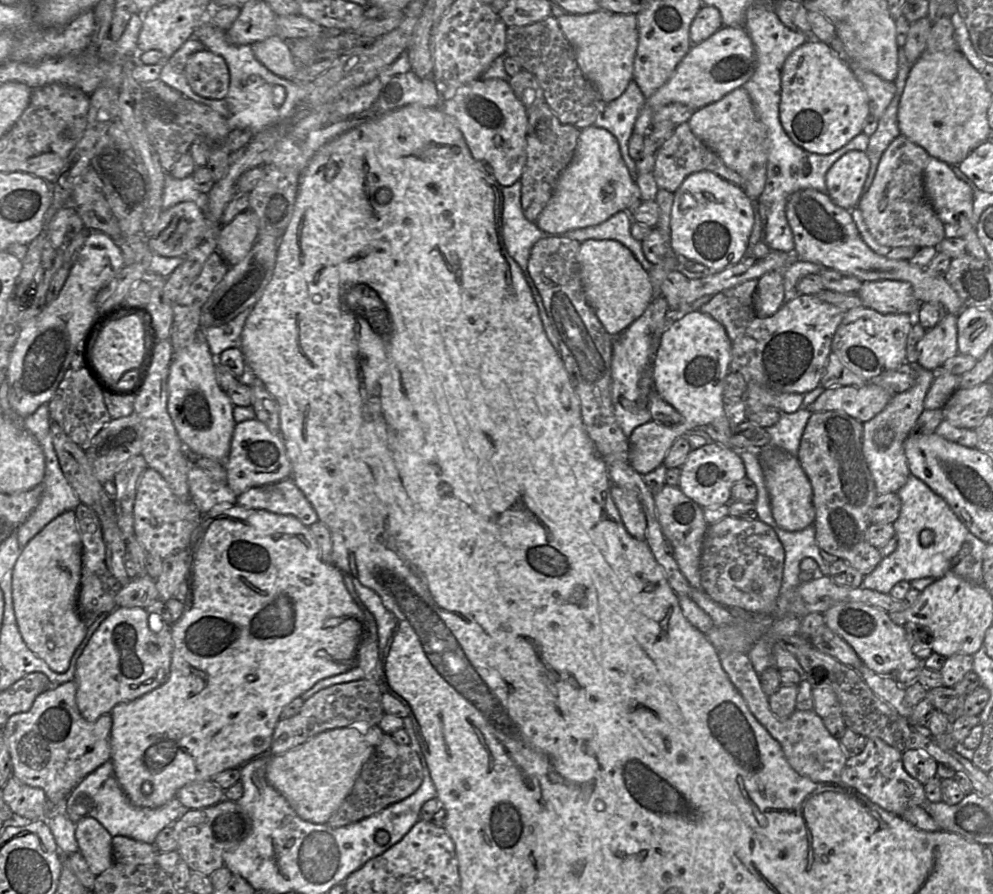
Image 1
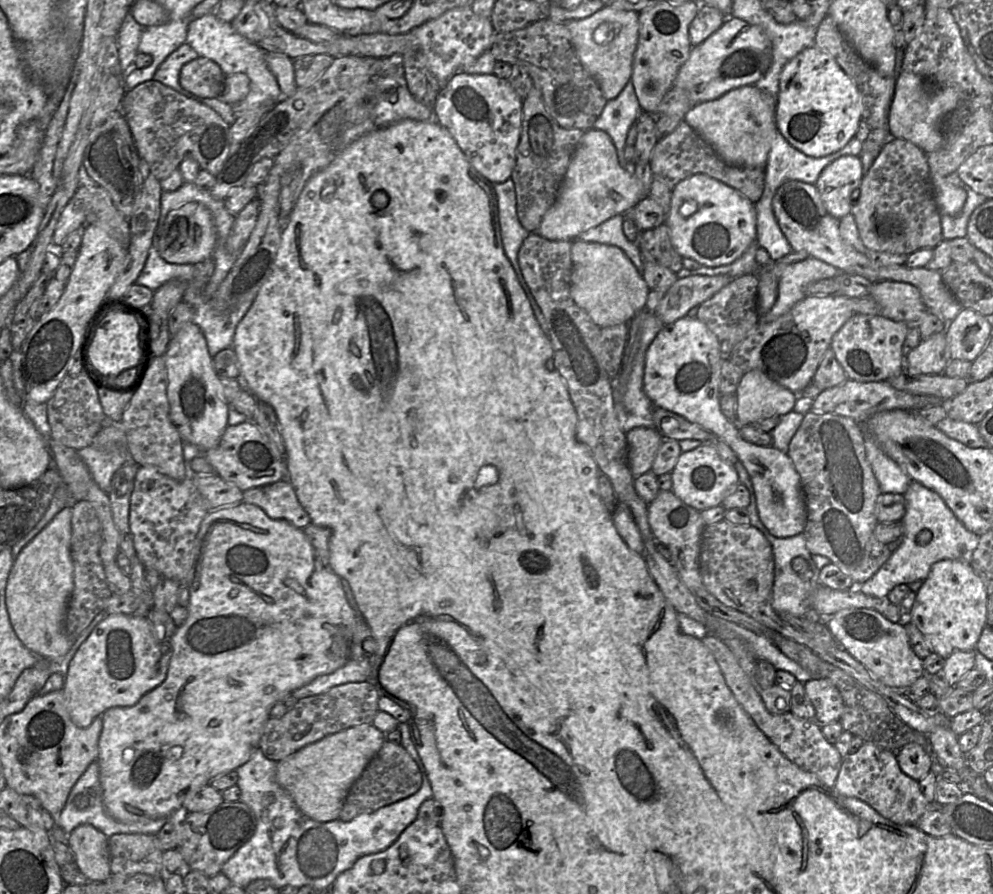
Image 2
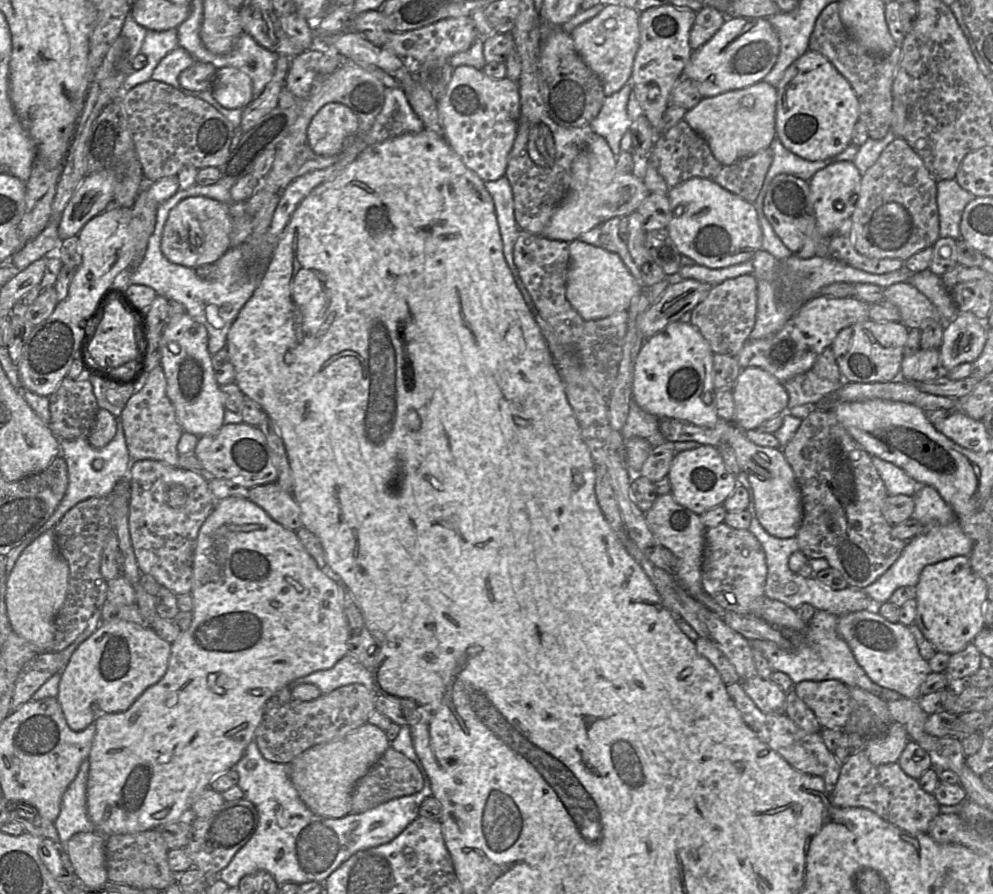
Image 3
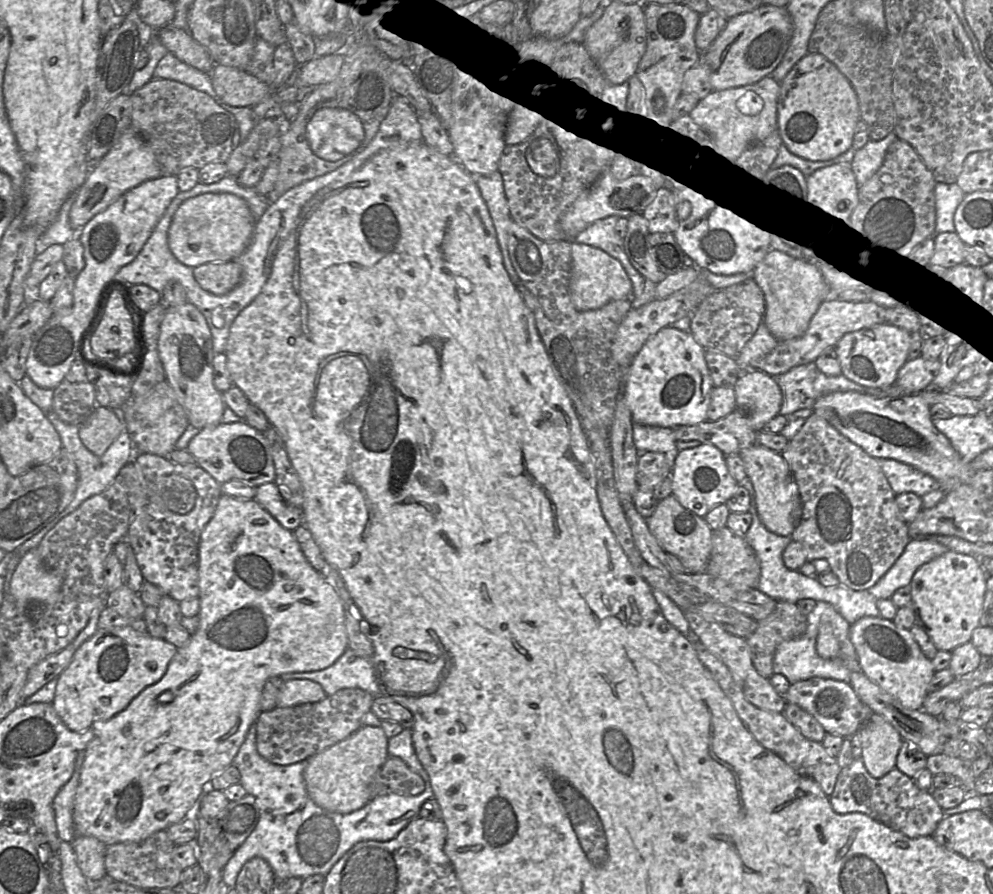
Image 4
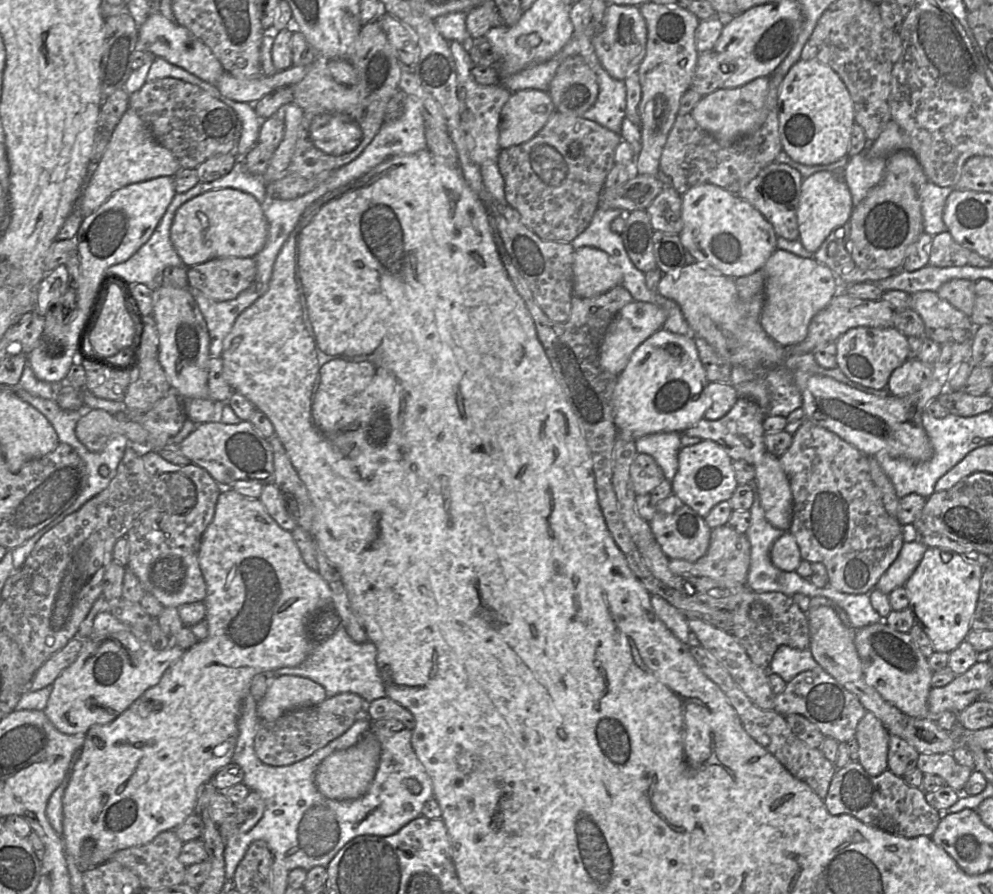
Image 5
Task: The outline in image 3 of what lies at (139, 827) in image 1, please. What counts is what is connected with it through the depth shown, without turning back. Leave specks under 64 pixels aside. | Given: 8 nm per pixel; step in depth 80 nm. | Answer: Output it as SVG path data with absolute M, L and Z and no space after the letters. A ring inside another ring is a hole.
M85 759L77 776L70 783L62 797L60 813L53 822L62 843L67 843L74 834L79 832L100 833L87 813L89 768L89 759Z

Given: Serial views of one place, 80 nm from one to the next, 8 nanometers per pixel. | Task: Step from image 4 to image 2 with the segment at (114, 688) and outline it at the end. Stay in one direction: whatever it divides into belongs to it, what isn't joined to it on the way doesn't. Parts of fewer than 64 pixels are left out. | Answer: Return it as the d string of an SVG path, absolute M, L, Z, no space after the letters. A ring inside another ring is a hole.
M112 614L105 618L102 622L100 622L95 629L92 631L90 636L81 644L74 657L69 663L68 671L64 676L64 686L63 693L66 701L66 708L68 714L70 716L71 721L79 728L87 728L89 727L93 721L101 716L107 710L114 707L131 707L139 702L139 700L148 692L159 686L166 679L169 662L171 659L171 646L170 641L168 639L164 639L163 636L158 637L155 635L155 630L163 630L163 626L153 627L147 616L146 617L135 617L125 614Z

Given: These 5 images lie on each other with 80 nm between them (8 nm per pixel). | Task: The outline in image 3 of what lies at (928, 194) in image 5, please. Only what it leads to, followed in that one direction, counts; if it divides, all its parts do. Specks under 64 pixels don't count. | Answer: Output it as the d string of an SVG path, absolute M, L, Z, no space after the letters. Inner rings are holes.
M956 179L936 182L940 237L960 238L962 214L969 202L976 198L964 190Z

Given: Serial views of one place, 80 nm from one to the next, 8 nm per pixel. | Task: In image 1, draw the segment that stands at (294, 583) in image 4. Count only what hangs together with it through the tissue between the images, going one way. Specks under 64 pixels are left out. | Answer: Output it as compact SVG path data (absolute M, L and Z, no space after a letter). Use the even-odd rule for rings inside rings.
M239 505L222 507L218 510L211 510L206 515L203 515L199 527L194 531L192 536L192 543L190 549L190 566L186 583L188 585L188 594L185 602L183 603L183 614L180 619L177 620L177 622L173 623L173 625L171 626L173 652L170 666L170 675L168 679L161 686L155 688L154 690L137 699L117 704L110 713L112 718L112 728L110 734L110 761L113 765L115 776L119 785L128 796L131 803L137 807L157 808L163 806L172 799L174 799L176 797L177 791L183 786L196 781L213 780L216 775L220 774L223 771L233 768L240 768L243 764L248 763L252 759L268 753L272 742L272 736L275 727L280 720L280 715L283 708L295 698L301 697L304 692L312 688L318 681L346 672L357 666L358 650L367 636L366 613L364 613L364 608L361 602L358 605L347 590L347 587L344 583L343 572L341 572L336 566L332 564L325 564L324 562L322 562L320 558L318 544L314 539L312 533L310 532L309 527L303 525L296 517L292 515L275 514L262 509L245 509Z

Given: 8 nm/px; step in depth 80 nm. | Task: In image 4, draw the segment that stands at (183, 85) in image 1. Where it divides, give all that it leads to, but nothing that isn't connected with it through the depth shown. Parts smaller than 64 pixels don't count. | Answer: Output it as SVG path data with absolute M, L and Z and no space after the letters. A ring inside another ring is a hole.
M167 53L157 64L152 79L168 79L184 83L194 89L205 92L222 106L222 100L215 92L210 74L204 73L179 60L174 54Z

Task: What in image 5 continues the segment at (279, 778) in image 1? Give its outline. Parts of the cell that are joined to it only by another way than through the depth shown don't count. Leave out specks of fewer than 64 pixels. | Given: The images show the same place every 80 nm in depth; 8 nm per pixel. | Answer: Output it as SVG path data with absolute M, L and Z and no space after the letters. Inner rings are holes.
M372 732L364 734L355 745L331 753L316 769L315 785L318 791L325 798L338 801L353 800L363 796L375 777L380 754L380 742Z

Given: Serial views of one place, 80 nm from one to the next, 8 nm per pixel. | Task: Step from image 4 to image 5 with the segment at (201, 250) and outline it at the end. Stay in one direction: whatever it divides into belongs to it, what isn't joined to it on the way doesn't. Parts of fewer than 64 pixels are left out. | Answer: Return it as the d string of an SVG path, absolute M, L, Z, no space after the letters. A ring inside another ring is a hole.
M223 188L211 190L182 204L170 228L170 240L186 267L215 258L253 257L264 247L268 222L264 206L249 193Z

